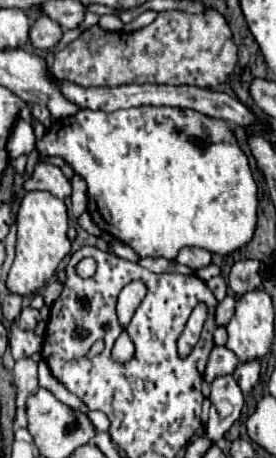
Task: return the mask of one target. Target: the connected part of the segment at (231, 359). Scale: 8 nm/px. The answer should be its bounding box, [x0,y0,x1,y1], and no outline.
[204,348,238,382]

